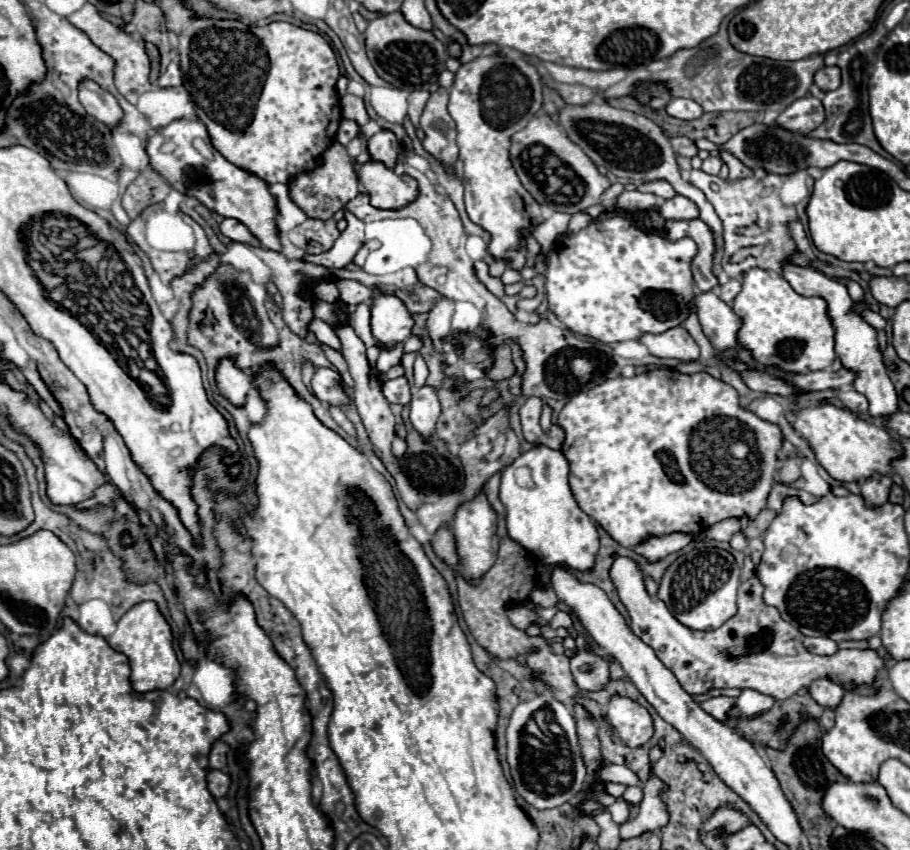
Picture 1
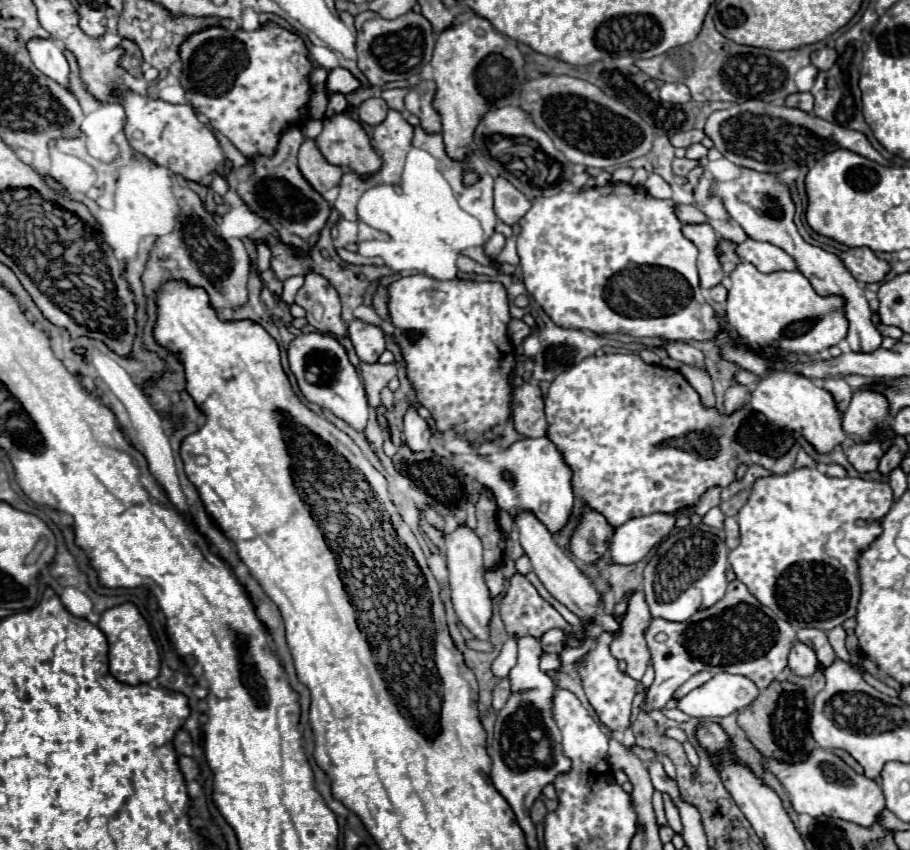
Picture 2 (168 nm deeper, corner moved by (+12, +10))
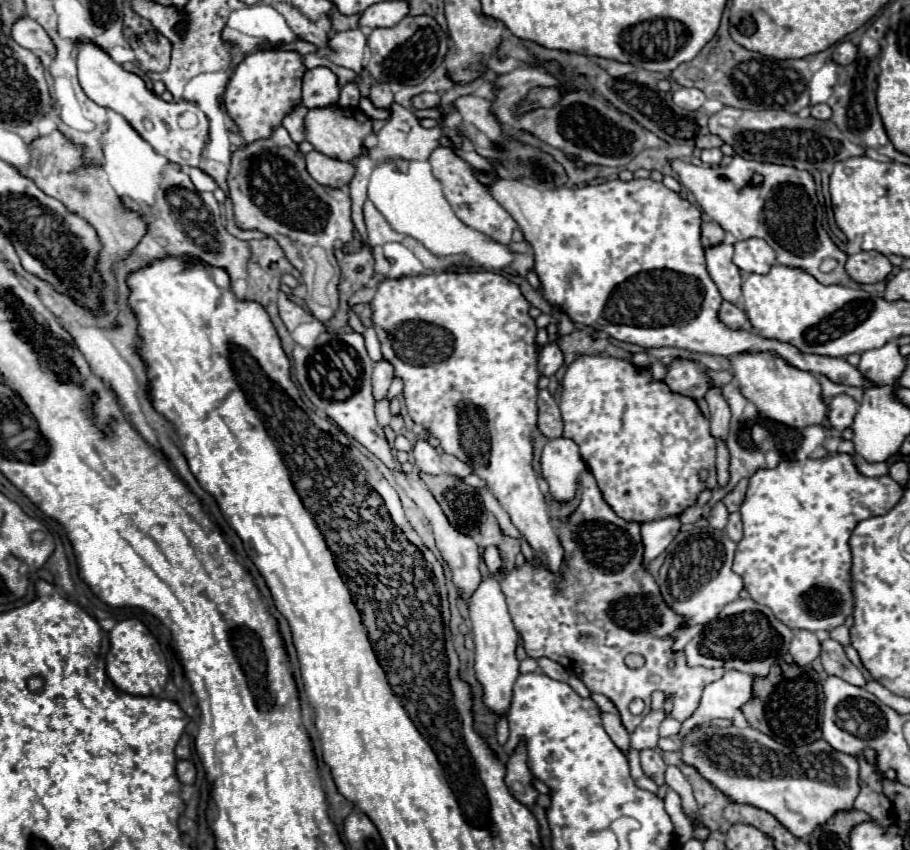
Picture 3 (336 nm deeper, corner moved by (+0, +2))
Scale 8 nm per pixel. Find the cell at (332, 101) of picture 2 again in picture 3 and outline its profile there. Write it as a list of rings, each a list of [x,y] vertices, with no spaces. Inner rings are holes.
[[[348,81],[340,89],[340,101],[338,101],[338,105],[340,107],[358,107],[358,101],[360,101],[360,91],[358,91],[356,81]]]

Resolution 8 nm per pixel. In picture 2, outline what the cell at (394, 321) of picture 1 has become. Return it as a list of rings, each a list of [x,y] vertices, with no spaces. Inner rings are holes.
[[[352,319],[348,325],[350,341],[358,353],[358,357],[366,363],[376,363],[380,353],[386,349],[384,331],[378,325],[364,323],[360,319]]]

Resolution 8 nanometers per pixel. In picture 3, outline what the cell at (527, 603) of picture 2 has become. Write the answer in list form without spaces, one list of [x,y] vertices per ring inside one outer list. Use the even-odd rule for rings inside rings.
[[[588,469],[580,473],[580,491],[582,499],[576,511],[568,519],[558,521],[556,535],[564,549],[560,571],[552,573],[548,569],[542,569],[538,555],[534,555],[534,561],[526,561],[522,567],[514,565],[514,569],[504,579],[500,579],[512,623],[522,635],[524,649],[530,657],[548,657],[552,661],[558,661],[560,665],[570,669],[592,693],[602,693],[612,699],[628,731],[634,731],[642,717],[650,713],[650,695],[654,691],[662,691],[666,699],[674,699],[676,719],[686,721],[696,711],[702,689],[708,683],[720,679],[724,669],[690,667],[686,665],[684,651],[672,651],[672,643],[678,637],[678,631],[684,627],[686,619],[666,605],[656,579],[650,575],[648,565],[642,561],[644,545],[640,537],[640,523],[626,521],[610,509],[610,505],[602,499],[594,475]],[[628,653],[642,655],[644,665],[640,669],[628,669],[624,665],[624,655]],[[636,697],[646,703],[644,713],[638,717],[628,711],[630,701]]]

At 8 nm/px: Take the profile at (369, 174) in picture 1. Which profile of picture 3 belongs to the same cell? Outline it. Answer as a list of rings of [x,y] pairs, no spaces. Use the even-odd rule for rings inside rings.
[[[340,105],[316,107],[316,109],[308,109],[306,113],[304,131],[306,131],[306,141],[312,143],[316,151],[340,161],[352,161],[352,157],[358,157],[366,151],[362,139],[368,133],[372,133],[372,121],[358,107],[354,109],[342,109]]]

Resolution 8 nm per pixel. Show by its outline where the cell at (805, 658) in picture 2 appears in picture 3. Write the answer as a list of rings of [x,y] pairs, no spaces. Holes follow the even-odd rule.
[[[796,629],[794,631],[794,641],[790,641],[790,655],[798,665],[808,665],[820,655],[820,641],[816,639],[814,633]]]

